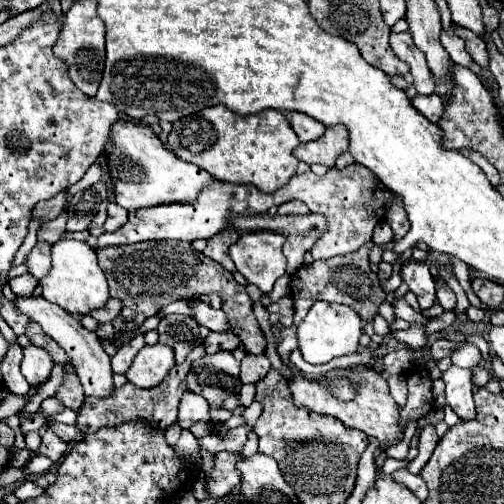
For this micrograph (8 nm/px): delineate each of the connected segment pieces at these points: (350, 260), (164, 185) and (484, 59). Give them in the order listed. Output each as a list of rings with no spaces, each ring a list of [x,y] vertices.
[[[372,241],[354,253],[330,257],[328,261],[314,261],[310,265],[302,265],[300,269],[296,269],[296,273],[290,277],[290,295],[294,299],[294,309],[296,309],[294,325],[298,325],[306,317],[308,309],[316,301],[344,303],[356,309],[358,313],[362,313],[366,323],[372,321],[372,317],[378,313],[380,303],[386,299],[386,293],[380,289],[376,273],[370,271],[370,263],[368,263],[370,249],[372,249]]]
[[[136,119],[116,121],[112,125],[110,137],[112,137],[112,147],[104,151],[104,157],[114,183],[116,203],[128,211],[154,207],[158,203],[196,199],[200,189],[214,181],[204,169],[180,161],[180,157],[176,157],[170,149],[162,145],[162,141],[158,139],[158,135],[154,135],[150,125],[144,125]]]
[[[458,27],[456,35],[466,41],[466,49],[474,57],[474,63],[478,63],[480,67],[488,67],[488,51],[486,51],[486,43],[482,41],[482,37],[474,35],[472,31],[464,27]]]

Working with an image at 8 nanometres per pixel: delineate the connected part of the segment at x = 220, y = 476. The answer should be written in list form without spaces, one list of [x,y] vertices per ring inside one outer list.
[[[228,451],[214,455],[214,469],[210,471],[210,475],[206,475],[206,493],[210,497],[220,499],[240,483],[240,475],[234,469],[238,459],[240,459],[238,453],[228,453]]]

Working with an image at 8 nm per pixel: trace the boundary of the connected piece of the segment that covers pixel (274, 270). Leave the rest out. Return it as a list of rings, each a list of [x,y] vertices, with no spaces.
[[[242,233],[240,239],[232,245],[230,257],[248,283],[254,283],[262,293],[270,293],[276,279],[286,273],[282,245],[284,237],[280,237],[280,233]]]

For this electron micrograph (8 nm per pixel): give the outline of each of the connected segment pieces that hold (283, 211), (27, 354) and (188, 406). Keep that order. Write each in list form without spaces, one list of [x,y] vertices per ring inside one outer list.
[[[288,201],[278,207],[280,215],[306,215],[308,207],[302,201]]]
[[[28,345],[22,349],[24,359],[22,359],[22,373],[30,385],[44,383],[52,371],[52,359],[44,349],[38,349],[34,345]]]
[[[186,391],[180,399],[180,427],[188,429],[200,419],[210,419],[210,405],[204,397]]]

